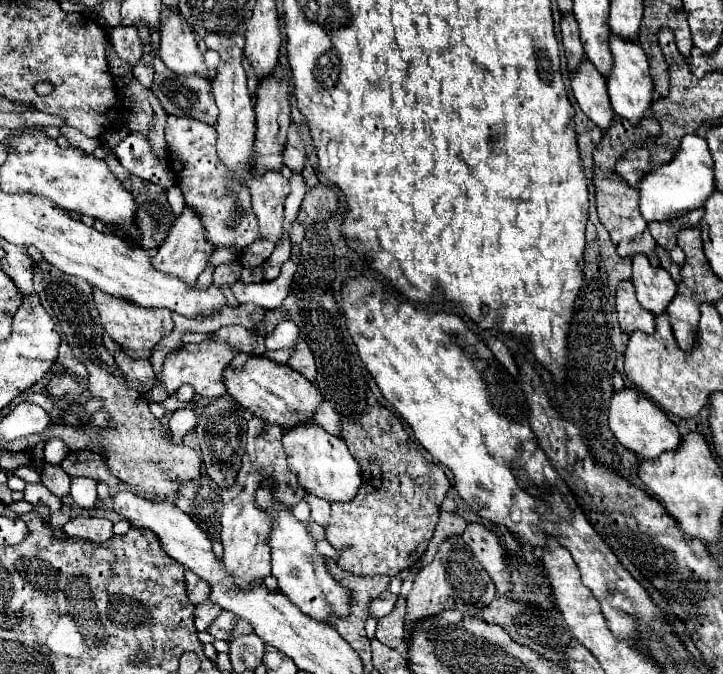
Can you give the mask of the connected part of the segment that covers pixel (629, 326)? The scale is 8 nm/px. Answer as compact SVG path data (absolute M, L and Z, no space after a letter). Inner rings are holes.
M622 281L616 291L616 311L618 311L618 323L624 333L634 333L634 331L644 331L644 333L654 333L656 323L654 323L654 313L646 311L638 299L634 285L630 281Z

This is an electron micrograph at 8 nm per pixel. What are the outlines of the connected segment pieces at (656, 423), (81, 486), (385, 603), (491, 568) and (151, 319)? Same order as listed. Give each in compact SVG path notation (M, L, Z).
M624 389L612 395L610 429L626 449L636 453L640 459L648 459L648 461L658 459L664 451L672 451L680 447L680 439L682 439L678 427L668 419L668 415L656 403L652 403L634 389Z
M72 477L72 491L70 491L72 501L86 513L94 511L98 505L98 495L96 495L96 481L88 477Z
M384 591L380 597L372 599L372 603L368 605L368 609L370 609L370 617L380 619L380 617L388 615L388 613L392 611L394 603L396 603L396 595L392 595L390 591Z
M468 523L462 537L472 547L482 567L490 573L492 581L496 583L496 591L500 595L506 595L510 591L510 585L508 573L504 569L504 547L498 541L496 529L484 523Z
M94 289L94 303L100 313L102 325L106 333L124 349L128 349L134 357L150 357L154 345L166 337L172 327L172 311L168 309L150 309L150 307L136 307L136 303L128 303L128 299L116 299L116 295L104 295L104 291Z

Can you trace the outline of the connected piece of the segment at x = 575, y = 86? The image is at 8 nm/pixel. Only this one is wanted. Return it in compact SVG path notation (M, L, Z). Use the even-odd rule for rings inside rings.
M584 61L576 73L570 73L572 93L580 105L580 109L602 129L606 131L612 127L612 119L616 113L610 107L606 77L590 63Z

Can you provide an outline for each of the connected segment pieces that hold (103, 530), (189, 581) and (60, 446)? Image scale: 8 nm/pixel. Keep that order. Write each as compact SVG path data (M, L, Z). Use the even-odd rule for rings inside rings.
M80 515L76 519L70 519L64 527L62 527L64 535L70 539L86 539L92 543L104 543L108 541L114 533L112 533L112 521L106 517L88 517L88 515Z
M186 571L184 573L186 577L186 589L188 589L188 599L198 605L198 603L204 603L210 599L210 585L204 583L204 579L200 579L198 575L194 575L192 571Z
M50 439L44 445L44 455L46 455L46 461L48 463L60 464L69 452L70 448L62 439Z

